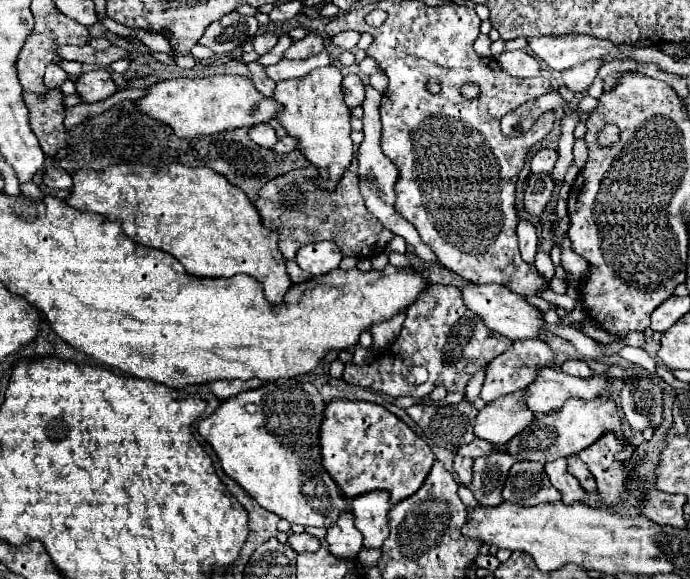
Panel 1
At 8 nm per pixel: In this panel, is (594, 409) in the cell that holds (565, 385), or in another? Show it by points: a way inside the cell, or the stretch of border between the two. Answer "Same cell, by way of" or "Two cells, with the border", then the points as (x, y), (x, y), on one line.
Two cells, with the border (534, 413), (554, 412), (561, 409), (563, 404), (571, 398), (589, 401), (601, 398), (601, 396), (607, 396)

